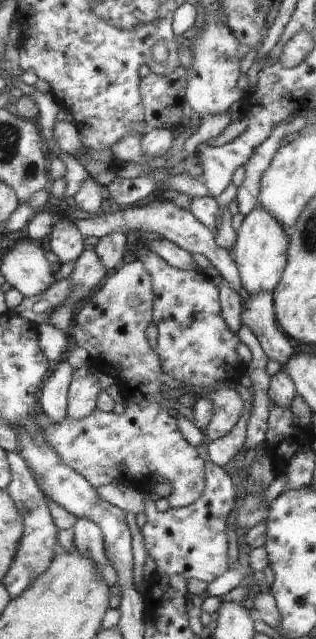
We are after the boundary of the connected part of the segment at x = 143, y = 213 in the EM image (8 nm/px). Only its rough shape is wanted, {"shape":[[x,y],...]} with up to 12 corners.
{"shape":[[173,200],[75,219],[84,238],[151,232],[203,254],[231,289],[244,288],[233,254]]}

